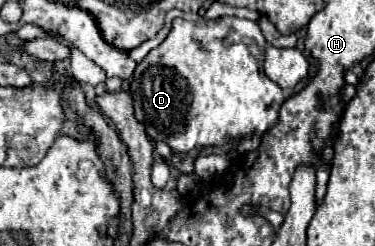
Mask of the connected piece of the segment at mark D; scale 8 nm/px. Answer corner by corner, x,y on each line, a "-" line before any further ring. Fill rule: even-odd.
235,16
217,20
183,20
175,18
169,36
153,48
137,66
131,78
135,116
145,124
149,138
167,142
175,152
191,152
207,146
227,144
229,138
243,138
267,132
279,120
279,108
285,92
263,72
267,42
257,22

